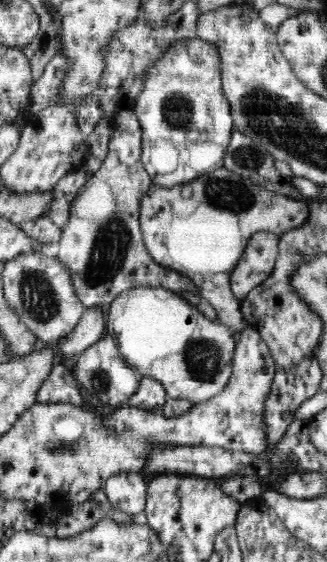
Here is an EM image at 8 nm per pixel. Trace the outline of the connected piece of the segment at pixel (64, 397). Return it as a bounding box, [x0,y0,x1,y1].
[35,364,84,407]

